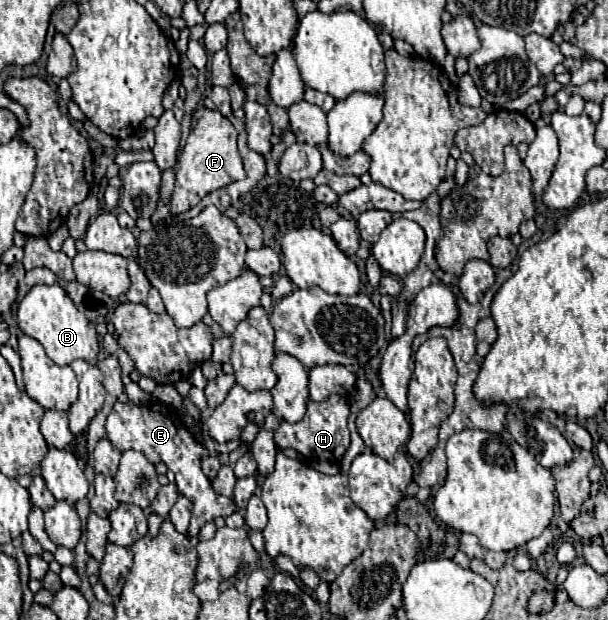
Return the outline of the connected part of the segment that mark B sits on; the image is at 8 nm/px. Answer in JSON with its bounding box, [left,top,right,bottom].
[17,284,99,366]

